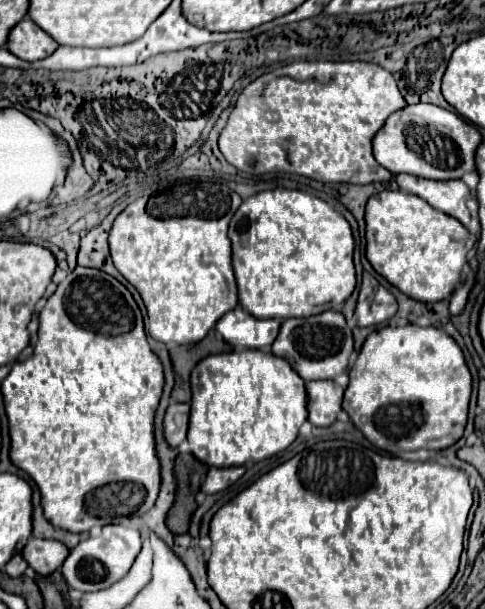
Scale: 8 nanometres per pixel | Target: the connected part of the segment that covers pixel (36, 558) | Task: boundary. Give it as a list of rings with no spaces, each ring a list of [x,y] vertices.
[[[30,537],[26,547],[22,549],[26,563],[40,575],[50,575],[52,571],[56,571],[64,563],[64,557],[68,557],[68,553],[68,547],[60,541],[36,537]]]

